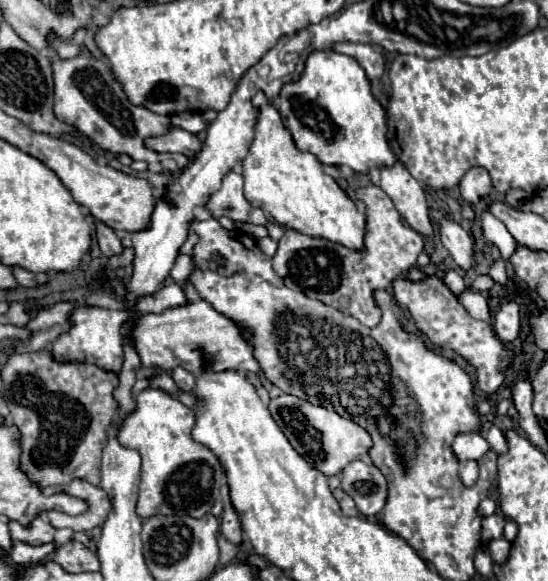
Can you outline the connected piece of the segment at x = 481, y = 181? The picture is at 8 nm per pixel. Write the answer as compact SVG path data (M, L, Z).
M470 167L466 175L460 181L460 195L468 203L478 203L482 197L486 197L492 189L490 175L484 167Z

